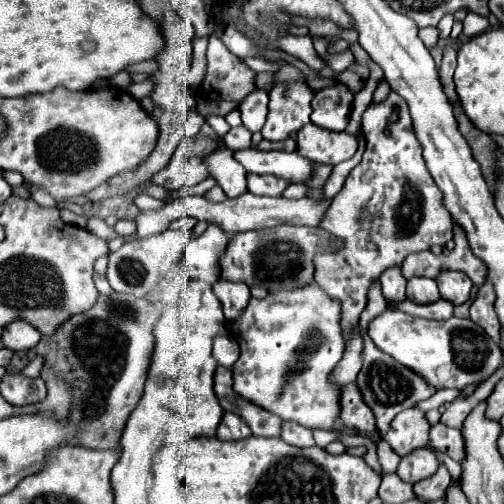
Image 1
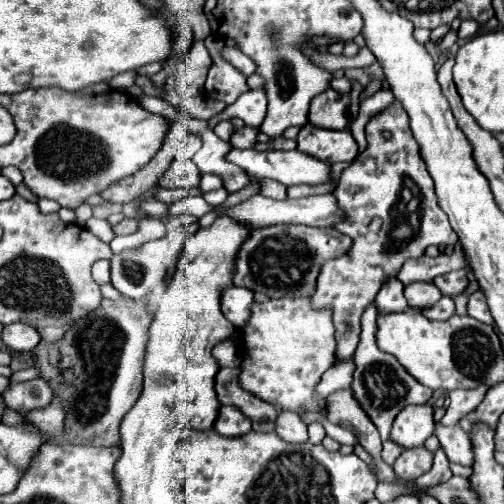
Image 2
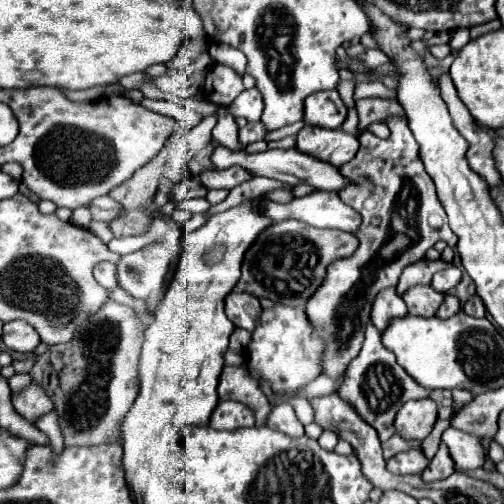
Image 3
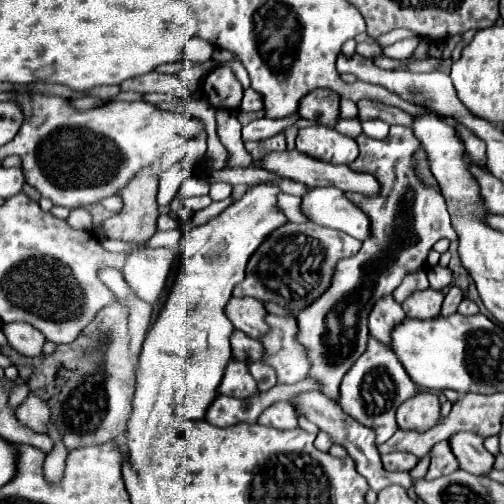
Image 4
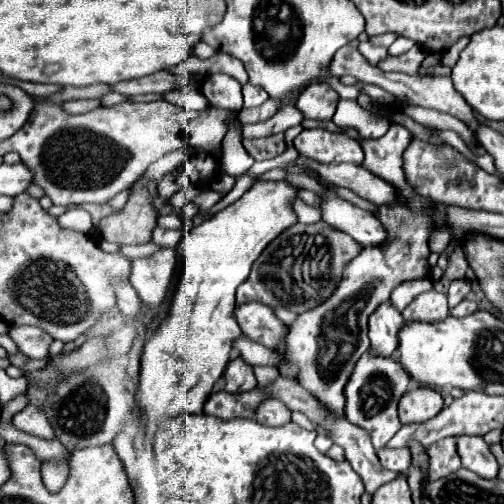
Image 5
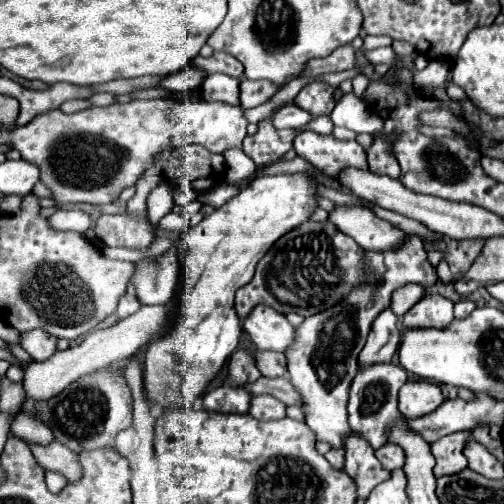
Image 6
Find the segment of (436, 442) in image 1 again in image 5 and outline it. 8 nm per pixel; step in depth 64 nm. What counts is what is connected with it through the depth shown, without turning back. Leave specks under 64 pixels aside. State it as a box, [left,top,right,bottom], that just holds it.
[456,436,498,478]

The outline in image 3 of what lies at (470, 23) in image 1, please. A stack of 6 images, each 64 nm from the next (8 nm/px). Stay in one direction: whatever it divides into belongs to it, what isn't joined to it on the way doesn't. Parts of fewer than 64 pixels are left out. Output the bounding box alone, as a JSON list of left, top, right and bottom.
[450,28,470,51]

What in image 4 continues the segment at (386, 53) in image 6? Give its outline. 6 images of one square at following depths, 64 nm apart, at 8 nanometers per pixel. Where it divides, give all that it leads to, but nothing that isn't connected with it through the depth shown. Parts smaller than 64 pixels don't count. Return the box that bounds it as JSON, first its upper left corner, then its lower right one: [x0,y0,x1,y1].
[356,42,380,58]

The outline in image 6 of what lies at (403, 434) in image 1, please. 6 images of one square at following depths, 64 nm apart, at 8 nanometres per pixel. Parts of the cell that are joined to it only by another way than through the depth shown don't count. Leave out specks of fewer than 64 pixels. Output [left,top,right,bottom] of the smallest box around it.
[398,380,444,420]

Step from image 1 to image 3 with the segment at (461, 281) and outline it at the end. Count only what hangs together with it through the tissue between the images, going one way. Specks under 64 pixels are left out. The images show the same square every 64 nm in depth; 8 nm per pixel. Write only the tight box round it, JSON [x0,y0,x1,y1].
[432,268,462,294]

